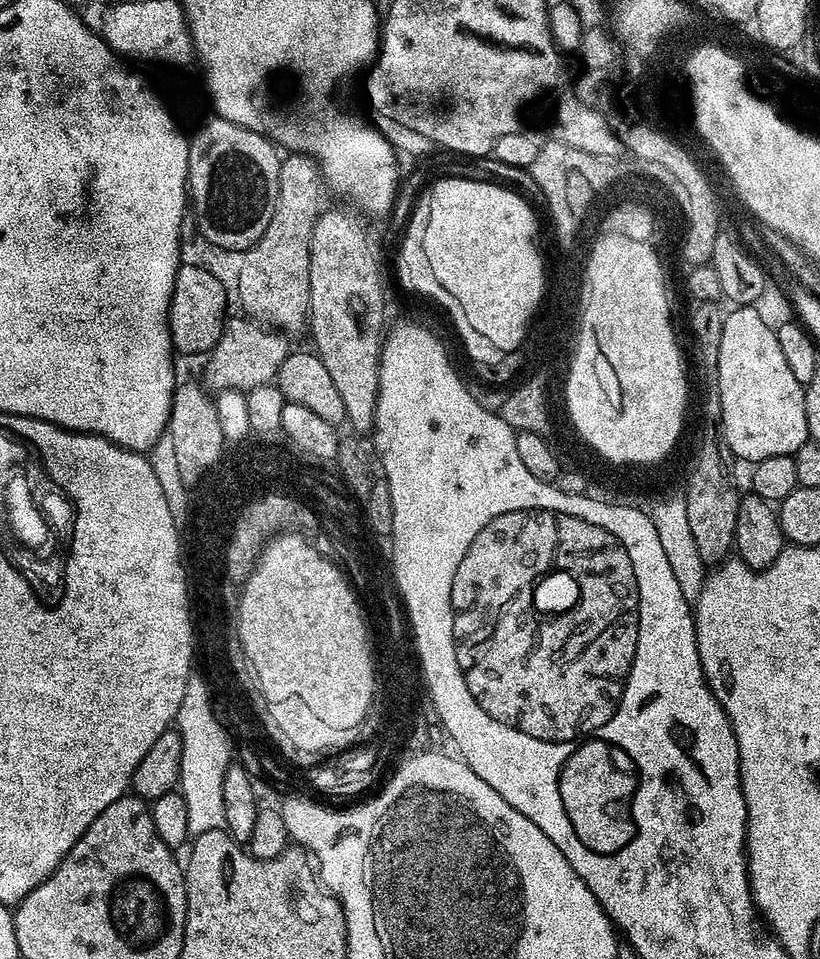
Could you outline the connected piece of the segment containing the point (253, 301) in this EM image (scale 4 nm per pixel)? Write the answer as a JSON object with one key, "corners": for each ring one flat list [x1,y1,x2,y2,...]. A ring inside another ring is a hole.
{"corners":[[288,154,278,170,278,202,270,226,246,252,235,295,251,319,285,334,305,331,310,320,310,260,312,258,312,228,320,217,320,166,311,156]]}

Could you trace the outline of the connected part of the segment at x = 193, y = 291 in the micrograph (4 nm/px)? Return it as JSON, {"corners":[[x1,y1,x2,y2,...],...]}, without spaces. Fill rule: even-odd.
{"corners":[[181,263,180,269,176,271,170,313,172,344,177,353,185,352,188,356,196,356,199,352,211,353,224,336,226,317,229,315,228,298,230,292,209,271]]}

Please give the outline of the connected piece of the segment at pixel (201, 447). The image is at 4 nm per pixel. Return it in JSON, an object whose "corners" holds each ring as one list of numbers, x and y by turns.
{"corners":[[188,382,177,385,172,396,168,431,168,438,174,443,178,470,181,471,184,484,189,486,195,485,194,483,219,460,223,448,226,448,215,399,203,385,198,382,197,384]]}

